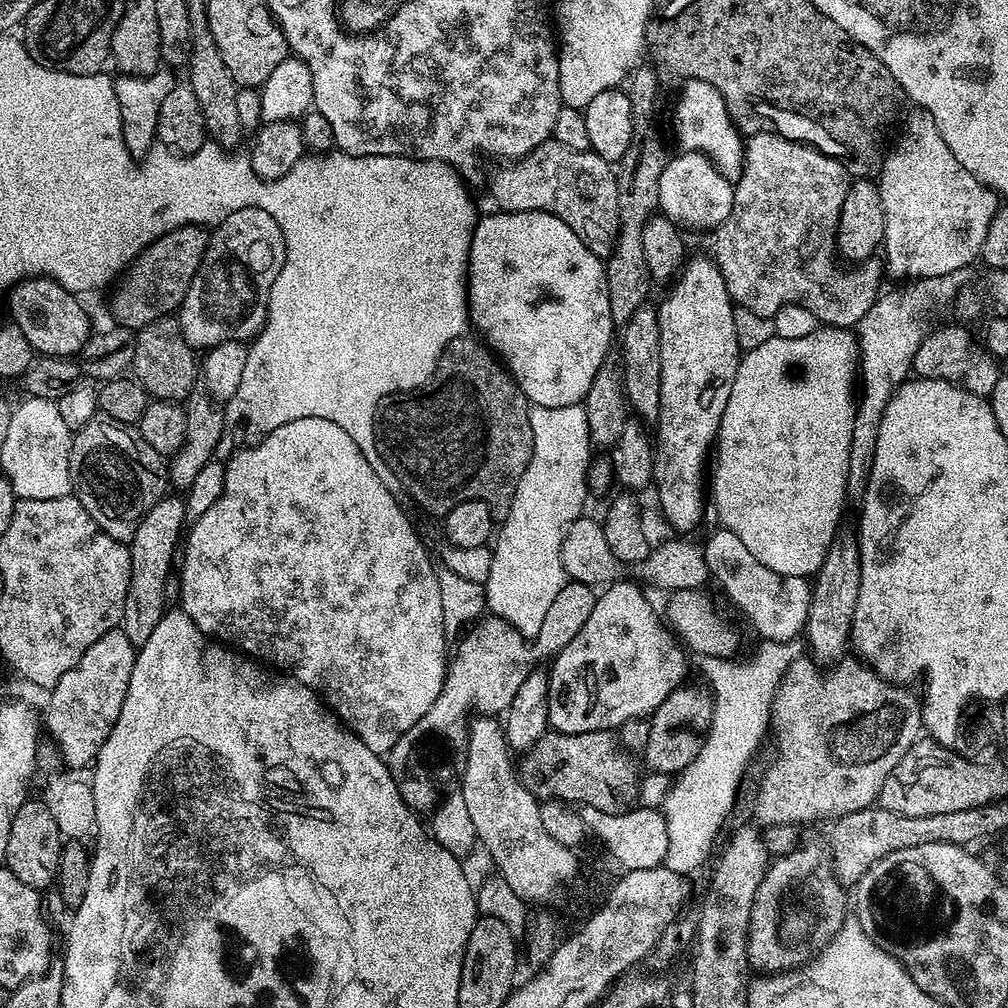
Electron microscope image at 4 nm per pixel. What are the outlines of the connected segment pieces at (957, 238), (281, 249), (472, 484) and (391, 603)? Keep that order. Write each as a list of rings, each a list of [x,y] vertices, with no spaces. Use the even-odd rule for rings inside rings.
[[[912,110],[907,116],[908,113],[903,117],[902,127],[899,129],[900,141],[893,148],[891,145],[878,173],[880,197],[886,218],[882,264],[887,275],[889,272],[890,275],[897,276],[900,282],[909,278],[913,281],[934,278],[936,275],[969,267],[973,263],[971,260],[980,256],[980,247],[982,242],[986,242],[990,218],[994,218],[998,207],[997,193],[974,178],[974,174],[970,174],[970,170],[966,170],[966,166],[962,166],[962,162],[954,158],[950,146],[946,146],[946,142],[938,134],[934,118],[930,118],[930,114],[923,110]]]
[[[261,208],[234,210],[211,229],[208,248],[202,262],[190,282],[190,290],[180,303],[178,321],[185,342],[193,350],[216,348],[231,340],[251,342],[264,329],[264,319],[268,317],[268,295],[274,282],[284,271],[286,242],[278,222]]]
[[[465,334],[450,341],[447,348],[444,349],[444,354],[441,356],[435,372],[425,384],[412,389],[411,392],[394,392],[390,396],[381,396],[380,405],[376,407],[376,449],[380,451],[380,457],[384,459],[386,466],[390,466],[390,470],[394,470],[399,482],[402,482],[405,493],[409,497],[412,495],[430,515],[443,518],[450,510],[454,510],[454,506],[458,506],[462,502],[481,500],[486,502],[486,506],[491,510],[493,521],[502,522],[508,516],[510,506],[516,497],[518,482],[524,471],[527,470],[532,457],[532,431],[528,413],[530,401],[524,391],[518,387],[516,379],[512,377],[512,373],[508,371],[507,367],[479,339],[476,341],[475,338],[477,339],[475,335]]]
[[[294,418],[294,422],[286,422],[282,426],[278,426],[278,430],[274,430],[269,436],[264,437],[263,440],[257,440],[255,444],[241,447],[239,450],[233,452],[231,456],[227,457],[225,464],[228,465],[224,468],[224,489],[221,490],[220,497],[193,522],[192,529],[190,529],[190,524],[186,532],[186,539],[182,544],[184,565],[180,568],[179,607],[194,622],[194,626],[198,626],[198,630],[204,632],[205,637],[211,638],[235,650],[237,653],[243,654],[245,657],[257,662],[263,662],[265,665],[279,670],[281,673],[291,676],[293,680],[302,682],[307,688],[314,689],[317,696],[343,721],[348,731],[353,732],[363,744],[370,746],[370,750],[387,754],[391,750],[391,747],[430,710],[430,706],[434,704],[434,700],[438,698],[443,688],[446,669],[446,654],[444,656],[446,635],[443,628],[442,595],[439,594],[437,565],[432,565],[432,560],[428,557],[428,552],[424,549],[423,542],[416,537],[415,526],[408,521],[407,514],[400,509],[400,505],[402,505],[401,501],[393,497],[390,491],[386,490],[386,486],[382,486],[382,478],[378,478],[378,474],[374,474],[374,469],[370,466],[370,462],[366,462],[362,450],[358,450],[354,438],[350,438],[350,434],[346,434],[346,430],[342,430],[342,426],[338,426],[338,422],[330,422],[326,418]]]

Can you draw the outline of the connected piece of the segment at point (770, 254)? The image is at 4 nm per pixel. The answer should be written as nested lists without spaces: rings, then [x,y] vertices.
[[[760,131],[764,132],[747,137],[744,169],[732,190],[734,202],[730,206],[730,218],[726,218],[726,222],[714,232],[714,259],[726,282],[726,290],[739,307],[754,310],[754,314],[773,317],[782,306],[797,304],[810,310],[821,325],[855,329],[882,292],[882,268],[879,263],[865,262],[843,272],[832,265],[832,256],[834,260],[837,255],[836,228],[840,225],[842,198],[846,198],[850,177],[833,156],[803,142],[787,140],[777,132]]]

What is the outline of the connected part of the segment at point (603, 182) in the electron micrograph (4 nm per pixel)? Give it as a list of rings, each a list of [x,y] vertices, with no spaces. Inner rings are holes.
[[[551,139],[538,145],[534,151],[523,156],[521,160],[511,161],[500,167],[504,168],[498,169],[492,176],[492,196],[496,199],[495,207],[497,209],[505,212],[549,212],[558,218],[562,218],[562,222],[566,222],[566,226],[570,226],[570,230],[574,230],[574,234],[578,234],[578,238],[582,238],[582,242],[586,242],[586,246],[594,255],[601,258],[612,255],[612,245],[616,243],[616,235],[620,229],[620,211],[618,210],[618,186],[616,185],[617,173],[609,161],[602,159],[597,152],[570,150],[570,146],[562,146],[562,142]]]

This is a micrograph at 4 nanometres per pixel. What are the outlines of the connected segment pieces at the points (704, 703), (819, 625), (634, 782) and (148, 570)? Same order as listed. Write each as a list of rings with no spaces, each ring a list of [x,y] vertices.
[[[681,686],[675,688],[652,713],[648,720],[650,726],[650,738],[646,738],[646,746],[642,753],[642,760],[653,772],[667,772],[679,774],[683,772],[694,758],[698,758],[698,750],[706,742],[708,727],[712,724],[712,709],[714,700],[700,688],[688,688]]]
[[[837,535],[826,550],[826,558],[816,571],[812,589],[812,601],[808,621],[804,624],[803,635],[810,649],[811,659],[817,665],[831,666],[839,663],[849,649],[854,606],[858,600],[858,586],[861,585],[861,564],[859,541],[852,535]]]
[[[549,730],[536,747],[523,753],[521,760],[524,761],[521,764],[519,761],[518,779],[538,798],[563,802],[580,800],[581,805],[589,804],[615,816],[637,807],[641,765],[611,731],[583,732],[575,736]]]
[[[176,494],[165,495],[164,499],[159,500],[144,515],[130,541],[132,573],[126,594],[122,630],[134,646],[142,645],[146,638],[150,638],[154,626],[158,626],[166,611],[164,591],[168,588],[168,570],[172,566],[172,555],[175,552],[177,555],[178,545],[182,540],[182,529],[185,527],[184,504],[178,497],[172,495]]]

